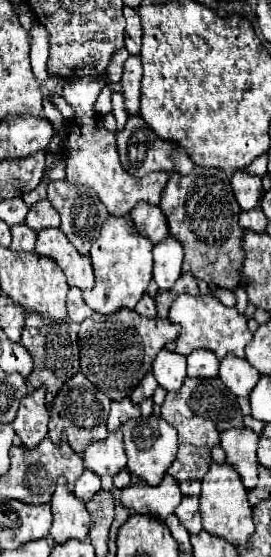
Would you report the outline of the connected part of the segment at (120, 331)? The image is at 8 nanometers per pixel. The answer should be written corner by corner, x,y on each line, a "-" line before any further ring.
120,309
112,313
112,317
104,317
102,313
92,313
92,317
84,319
80,323
80,333
78,333
78,347
80,347
80,371
102,391
106,393
112,401
120,401
124,397
130,397
132,389
140,383
140,379
152,369
152,361
156,353
168,343
174,341
180,333
178,325
172,325
168,319
148,319
140,317
134,309

